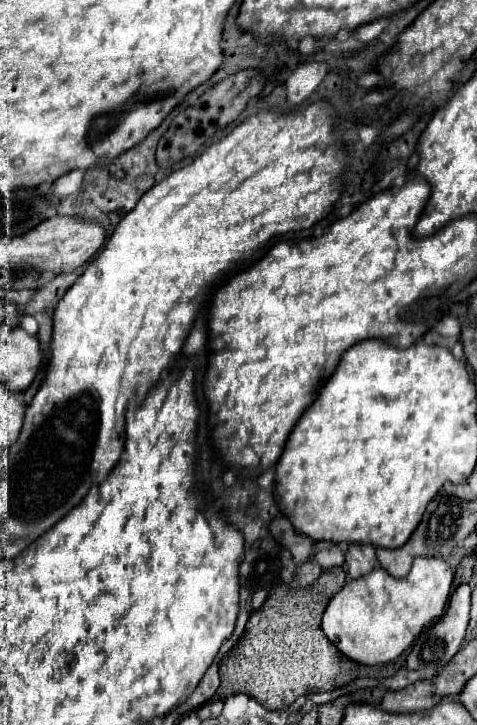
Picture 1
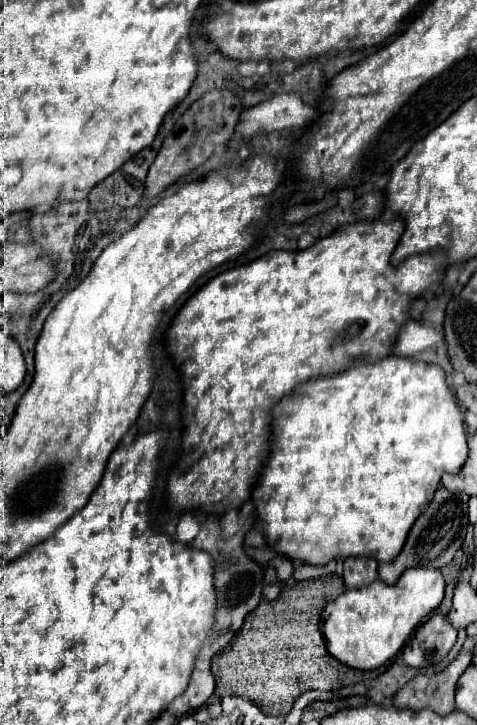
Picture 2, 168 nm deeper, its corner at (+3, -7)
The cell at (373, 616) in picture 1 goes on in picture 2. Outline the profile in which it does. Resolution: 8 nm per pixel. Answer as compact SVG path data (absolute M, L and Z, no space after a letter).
M407 569L395 585L385 585L381 579L363 589L351 589L331 601L323 615L323 635L329 653L341 663L355 669L377 669L393 659L411 639L413 631L431 615L443 601L445 581L437 569Z

